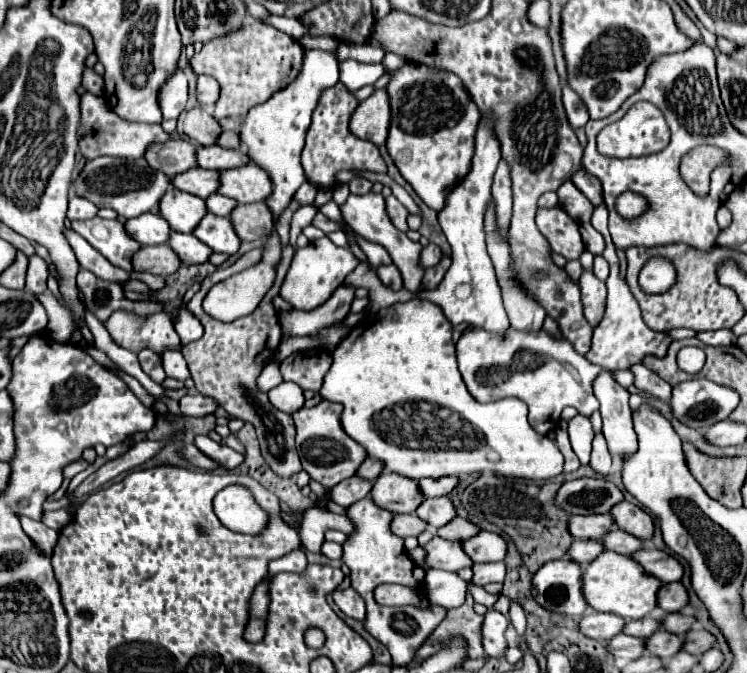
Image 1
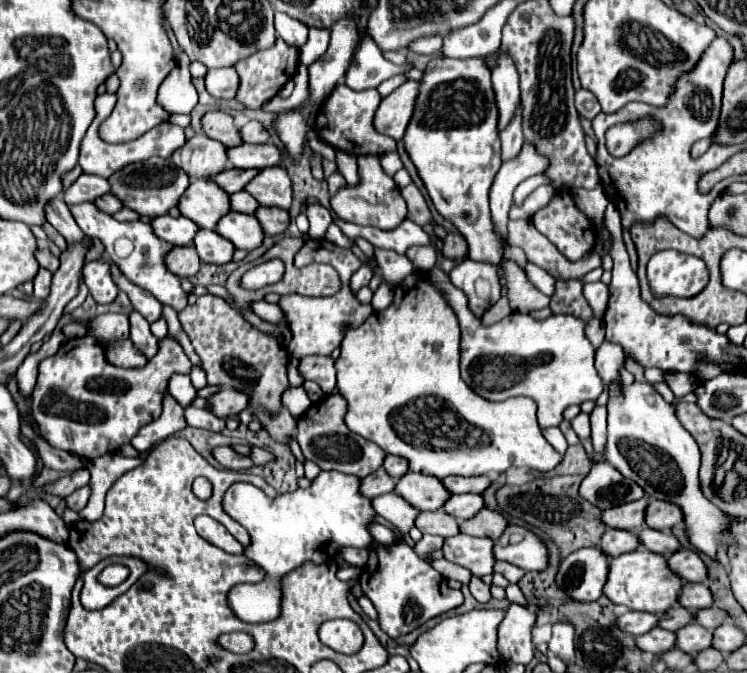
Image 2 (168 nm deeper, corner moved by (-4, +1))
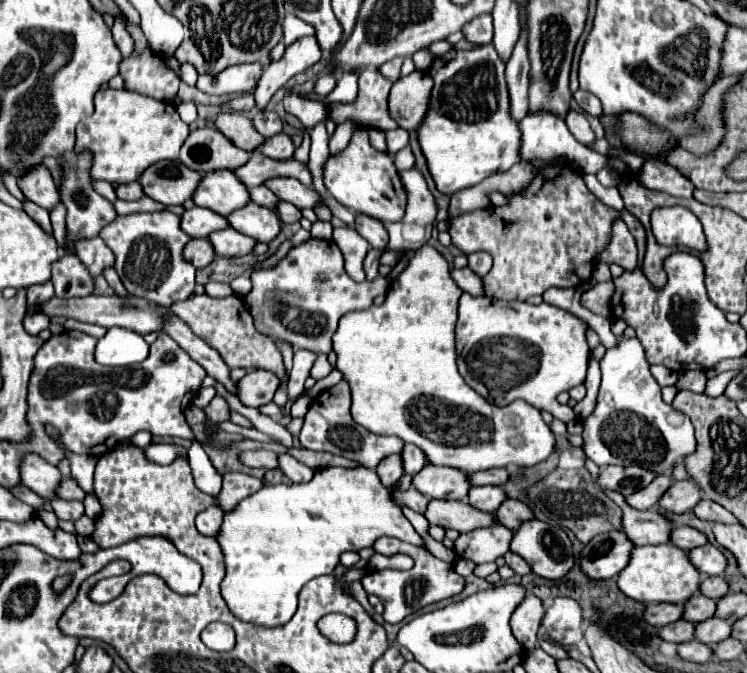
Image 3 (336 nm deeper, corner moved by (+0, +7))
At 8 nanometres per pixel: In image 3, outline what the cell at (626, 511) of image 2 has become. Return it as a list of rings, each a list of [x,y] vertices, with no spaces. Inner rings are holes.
[[[659,475],[649,487],[633,493],[627,497],[627,503],[635,509],[651,509],[651,507],[657,507],[659,499],[663,497],[663,493],[671,487],[673,479],[669,475]]]

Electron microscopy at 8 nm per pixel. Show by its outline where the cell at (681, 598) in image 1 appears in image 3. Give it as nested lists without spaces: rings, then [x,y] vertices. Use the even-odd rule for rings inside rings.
[[[705,577],[701,581],[701,593],[711,599],[721,599],[723,595],[729,593],[729,585],[725,577]]]

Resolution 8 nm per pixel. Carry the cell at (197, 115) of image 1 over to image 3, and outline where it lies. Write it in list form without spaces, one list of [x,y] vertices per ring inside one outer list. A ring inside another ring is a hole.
[[[223,113],[215,119],[215,123],[217,123],[217,129],[227,139],[231,139],[235,145],[245,149],[247,153],[253,153],[265,141],[265,137],[259,135],[259,131],[255,131],[251,119],[241,113]]]

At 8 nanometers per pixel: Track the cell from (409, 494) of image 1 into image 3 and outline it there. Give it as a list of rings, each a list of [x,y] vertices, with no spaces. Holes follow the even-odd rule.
[[[425,465],[413,475],[413,487],[431,499],[459,499],[465,501],[471,489],[469,475],[453,467]]]

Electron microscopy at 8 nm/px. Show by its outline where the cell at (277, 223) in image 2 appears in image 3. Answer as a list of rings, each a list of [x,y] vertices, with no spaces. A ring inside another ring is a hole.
[[[281,201],[277,205],[277,211],[279,211],[279,217],[283,223],[295,223],[301,219],[301,209],[297,209],[295,205],[291,205],[287,201]]]

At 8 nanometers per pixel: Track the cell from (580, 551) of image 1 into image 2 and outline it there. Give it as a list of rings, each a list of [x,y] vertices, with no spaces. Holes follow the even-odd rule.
[[[607,529],[597,545],[607,557],[619,557],[621,553],[639,549],[639,541],[633,531],[621,531],[621,529]]]

